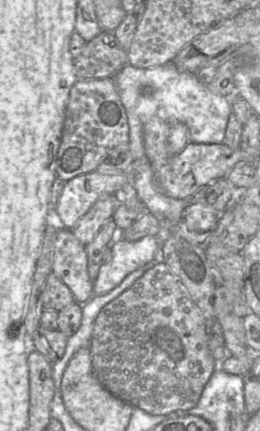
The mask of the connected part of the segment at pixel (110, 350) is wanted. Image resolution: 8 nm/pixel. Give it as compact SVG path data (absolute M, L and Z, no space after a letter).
M164 262L148 269L98 313L89 342L92 370L101 385L120 400L150 415L194 408L218 362L208 348L206 320Z

